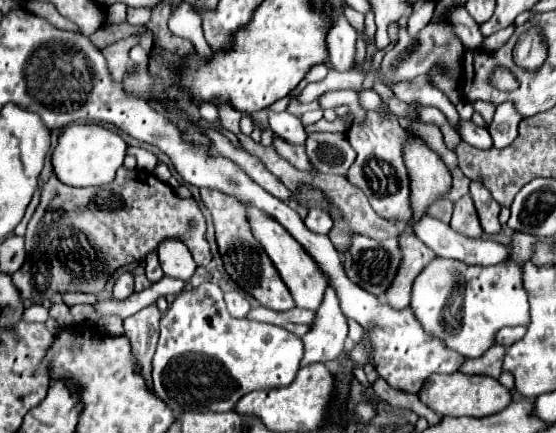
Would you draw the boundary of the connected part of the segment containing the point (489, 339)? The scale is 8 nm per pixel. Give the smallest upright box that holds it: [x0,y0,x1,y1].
[409,233,537,359]

